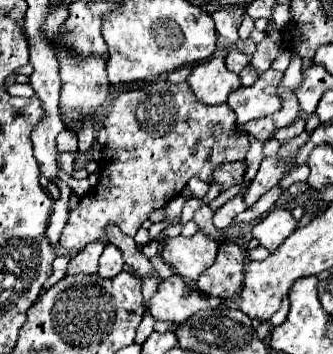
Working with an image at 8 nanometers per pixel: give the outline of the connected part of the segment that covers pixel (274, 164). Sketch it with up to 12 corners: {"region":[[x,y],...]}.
{"region":[[303,131],[281,141],[277,155],[261,161],[245,203],[249,207],[289,173],[297,149],[309,141]]}

